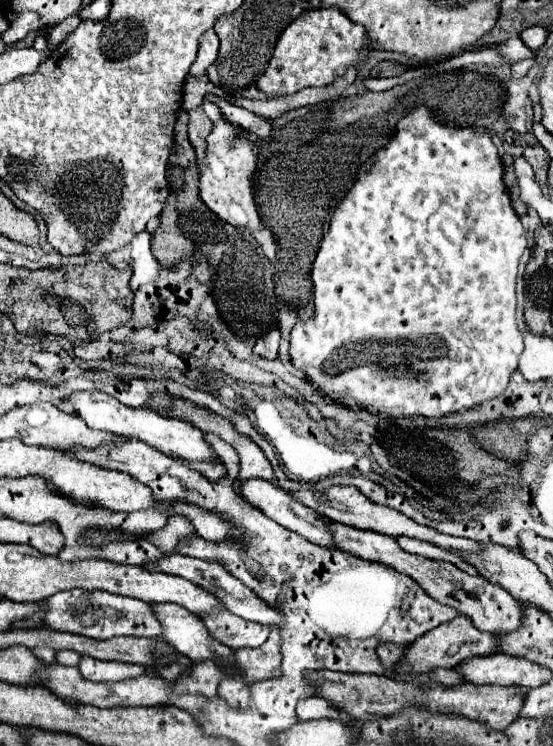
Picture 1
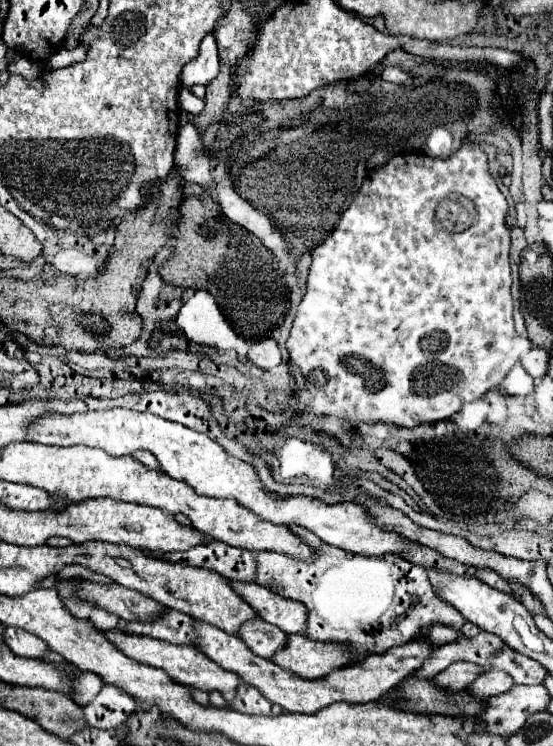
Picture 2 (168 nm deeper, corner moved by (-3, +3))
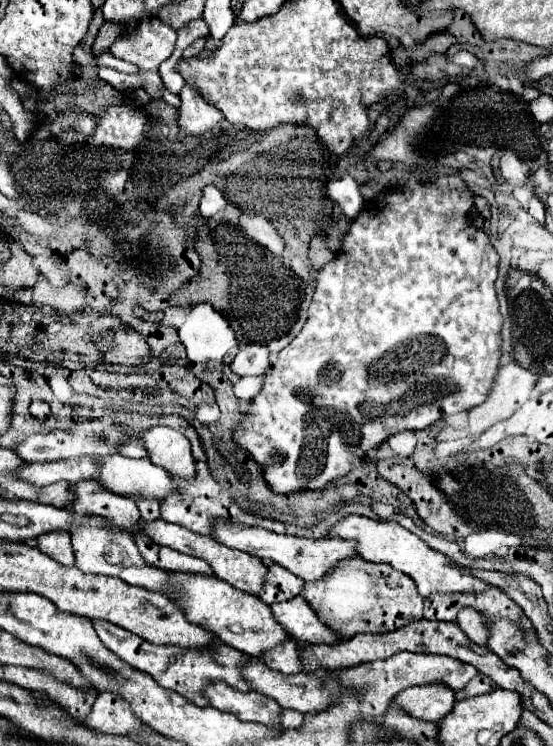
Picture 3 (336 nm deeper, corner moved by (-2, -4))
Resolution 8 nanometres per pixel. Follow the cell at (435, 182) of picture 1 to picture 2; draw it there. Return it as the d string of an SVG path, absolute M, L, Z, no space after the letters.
M468 138L450 158L432 158L420 150L402 152L392 156L384 166L372 168L364 178L356 198L342 214L336 230L312 250L312 264L308 276L306 296L298 306L298 314L292 324L290 338L286 342L286 350L290 354L290 368L294 372L296 390L292 406L300 414L296 424L308 424L314 430L328 432L336 436L344 446L350 444L352 430L356 424L402 424L406 428L414 428L420 424L434 424L440 420L448 420L456 414L464 404L482 398L486 392L498 388L508 370L522 358L524 352L532 348L530 340L518 336L514 330L512 320L512 268L510 268L510 226L506 224L508 218L508 202L500 192L496 180L488 170L488 158L484 150L470 142Z

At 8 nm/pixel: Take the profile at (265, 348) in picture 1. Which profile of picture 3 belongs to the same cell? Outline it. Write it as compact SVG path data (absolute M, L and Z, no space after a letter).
M259 343L243 345L229 367L239 377L243 377L243 375L263 375L271 367L269 349L265 345L259 345Z

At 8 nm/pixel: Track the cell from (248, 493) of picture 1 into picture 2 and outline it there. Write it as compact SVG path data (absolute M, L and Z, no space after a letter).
M102 410L102 412L84 412L84 414L58 414L46 412L32 420L30 428L26 430L30 442L40 444L56 444L56 446L92 446L102 448L112 456L132 454L134 450L150 450L162 470L176 480L184 480L188 486L196 490L200 496L210 498L234 498L240 506L252 510L260 520L280 524L280 526L302 526L314 532L322 542L330 546L338 546L352 554L362 556L380 556L388 552L404 554L408 552L410 540L402 538L400 534L386 532L384 528L374 526L374 522L366 516L360 504L344 502L344 504L326 504L320 498L308 496L282 496L266 490L254 470L252 464L242 462L230 456L218 442L210 440L206 434L194 432L182 424L168 422L154 414L140 414L132 410Z

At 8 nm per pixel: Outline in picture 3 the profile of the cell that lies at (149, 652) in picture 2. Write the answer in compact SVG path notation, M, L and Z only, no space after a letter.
M213 683L205 689L205 697L209 697L211 705L219 711L235 715L245 723L261 723L267 727L281 727L281 707L267 695L257 691L241 693L225 683Z

